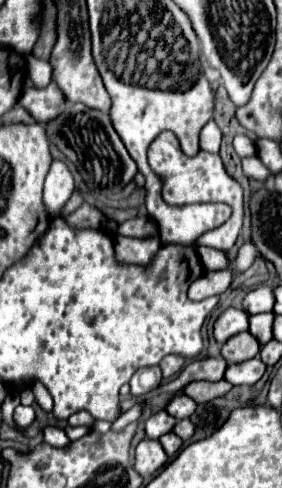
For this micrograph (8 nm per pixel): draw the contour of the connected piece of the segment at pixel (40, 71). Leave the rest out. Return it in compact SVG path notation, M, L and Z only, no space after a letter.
M28 56L26 62L28 62L28 76L30 76L34 88L36 90L46 88L52 82L52 66L46 60L40 60L34 56Z

